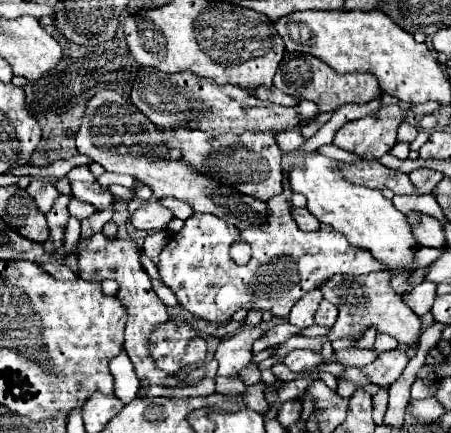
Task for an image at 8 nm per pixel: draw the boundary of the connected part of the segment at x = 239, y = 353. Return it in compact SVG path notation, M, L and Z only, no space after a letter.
M251 326L237 332L231 338L223 338L215 352L215 358L219 362L217 376L235 376L243 368L247 368L251 360L251 346L255 340L263 336L265 336L263 330L259 330L257 326Z

